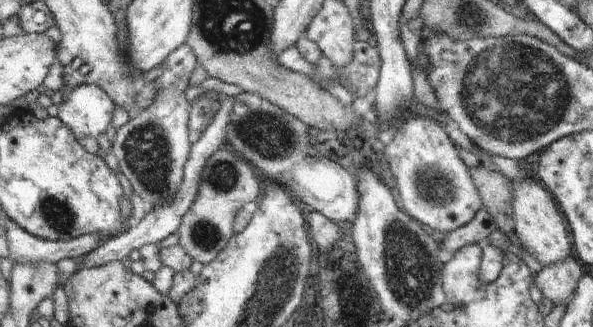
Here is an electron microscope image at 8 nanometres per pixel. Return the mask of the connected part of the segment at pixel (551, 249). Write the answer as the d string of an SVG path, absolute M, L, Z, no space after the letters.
M527 177L520 182L513 180L511 203L514 232L522 241L521 245L525 251L529 251L539 263L545 267L557 263L567 256L575 255L573 240L567 233L559 205L541 183Z

